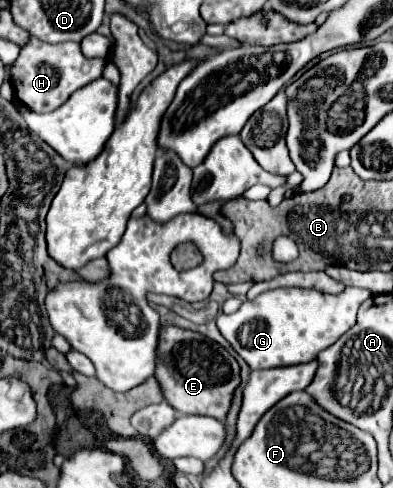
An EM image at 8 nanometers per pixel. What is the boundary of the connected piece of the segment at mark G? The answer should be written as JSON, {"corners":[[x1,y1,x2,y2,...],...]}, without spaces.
{"corners":[[279,287,261,293,253,301,245,301,231,315,221,313,217,327,251,369,297,365,313,361,319,351,333,345,341,333,349,331,355,325,359,305,367,297,371,297,371,291,359,287,345,287,339,295,301,287]]}

